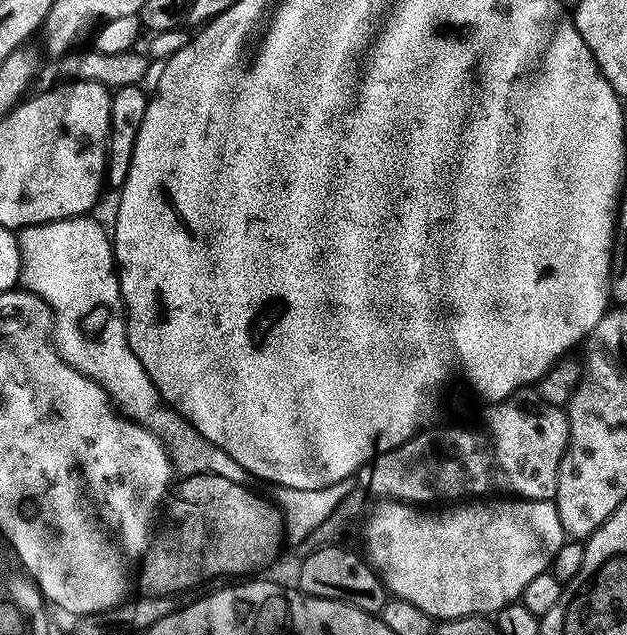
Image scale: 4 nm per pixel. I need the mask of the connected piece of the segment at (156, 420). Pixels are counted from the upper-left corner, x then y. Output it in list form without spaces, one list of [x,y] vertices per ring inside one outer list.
[[[94,217],[41,223],[25,228],[21,249],[20,279],[25,290],[31,295],[39,295],[61,318],[63,315],[82,326],[82,335],[86,338],[82,343],[86,350],[86,374],[106,390],[111,400],[129,418],[166,444],[175,472],[182,477],[219,475],[228,477],[228,481],[243,482],[247,478],[247,471],[224,449],[206,439],[185,419],[181,411],[167,402],[155,376],[134,352],[130,344],[130,327],[126,324],[127,300],[114,261],[114,244],[107,228],[105,231]]]

